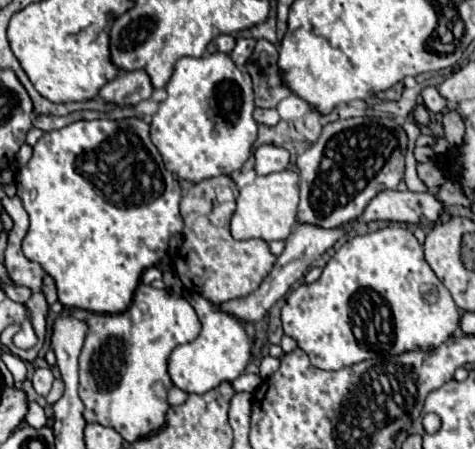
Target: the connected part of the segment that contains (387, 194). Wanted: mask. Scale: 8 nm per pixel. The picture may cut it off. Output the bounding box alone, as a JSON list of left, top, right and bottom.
[361,191,443,225]

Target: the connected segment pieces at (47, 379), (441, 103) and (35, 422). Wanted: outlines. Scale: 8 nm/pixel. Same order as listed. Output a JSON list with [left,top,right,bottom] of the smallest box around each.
[[33,367,53,395],[421,87,447,113],[25,401,47,429]]

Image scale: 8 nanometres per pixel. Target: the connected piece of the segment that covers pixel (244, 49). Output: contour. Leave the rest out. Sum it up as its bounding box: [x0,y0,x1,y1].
[231,37,255,67]

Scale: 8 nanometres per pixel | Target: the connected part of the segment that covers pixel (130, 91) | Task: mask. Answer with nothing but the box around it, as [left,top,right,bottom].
[99,71,153,107]

